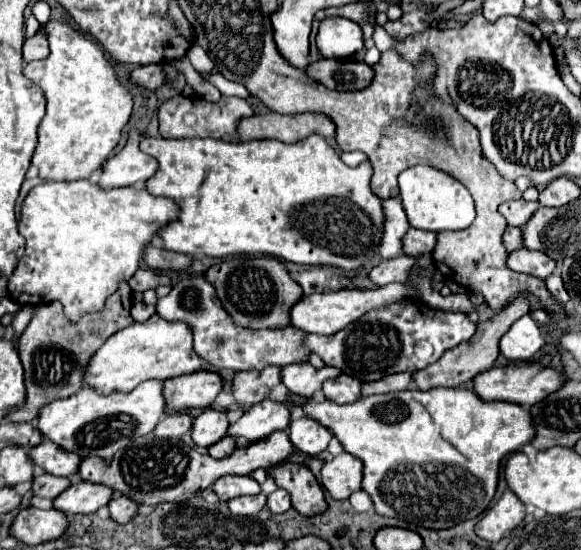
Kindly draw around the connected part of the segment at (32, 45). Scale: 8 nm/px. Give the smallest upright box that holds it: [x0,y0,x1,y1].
[24,25,48,61]

